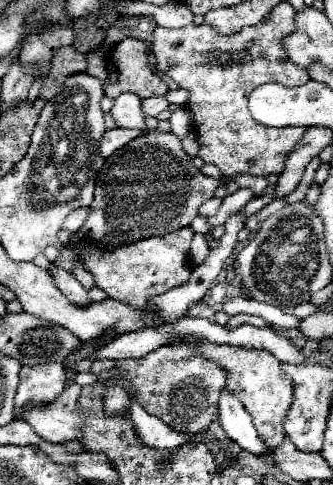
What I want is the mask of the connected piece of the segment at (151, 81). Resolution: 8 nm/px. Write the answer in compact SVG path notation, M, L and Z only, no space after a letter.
M123 39L121 43L117 43L113 49L111 49L111 55L109 55L109 65L107 65L107 79L105 79L105 95L107 97L117 97L119 93L137 93L141 99L147 99L147 97L155 97L155 95L165 95L169 91L167 83L163 81L163 77L159 73L155 73L151 69L151 63L149 63L149 53L151 53L151 45L141 41L141 39Z

